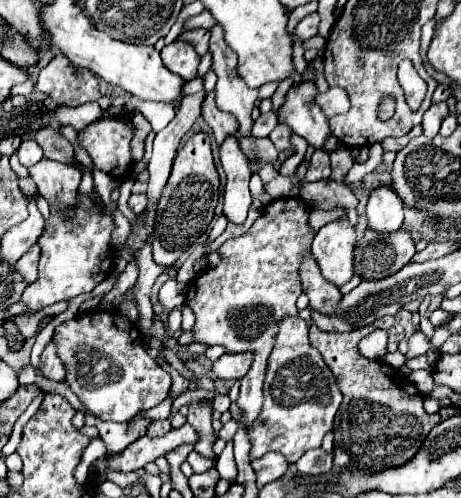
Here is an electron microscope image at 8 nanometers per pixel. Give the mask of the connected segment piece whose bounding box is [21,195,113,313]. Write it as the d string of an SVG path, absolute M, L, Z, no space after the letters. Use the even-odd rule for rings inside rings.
M79 195L75 219L63 221L59 215L51 215L47 219L45 233L37 241L41 245L39 279L25 289L21 301L29 305L29 309L35 313L57 301L81 293L91 293L111 273L109 271L109 267L113 265L113 249L109 243L111 233L113 233L113 219L109 211L101 213L97 203L85 195Z

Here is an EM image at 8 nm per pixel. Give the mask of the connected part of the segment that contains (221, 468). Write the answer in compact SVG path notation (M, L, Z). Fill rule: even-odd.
M227 441L223 453L217 457L217 471L221 473L221 479L235 481L237 465L235 465L235 457L233 457L233 441Z

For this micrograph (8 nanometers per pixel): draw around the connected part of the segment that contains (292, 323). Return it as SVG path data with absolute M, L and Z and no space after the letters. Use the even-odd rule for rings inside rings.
M299 315L281 319L279 333L277 333L273 351L267 361L267 377L265 377L265 387L263 387L263 393L265 393L263 411L253 423L253 427L249 429L249 437L253 445L251 459L259 459L269 451L277 451L277 453L283 453L289 463L295 463L305 451L321 447L323 437L333 429L333 417L341 405L343 395L335 383L333 373L325 365L323 357L319 355L317 349L311 347L307 333L309 333L309 325Z

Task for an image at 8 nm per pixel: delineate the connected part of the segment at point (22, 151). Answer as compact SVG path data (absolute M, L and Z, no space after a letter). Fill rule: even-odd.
M29 139L29 141L21 143L21 147L19 147L19 163L21 165L31 167L41 159L43 159L43 149L39 147L39 143L35 139Z

